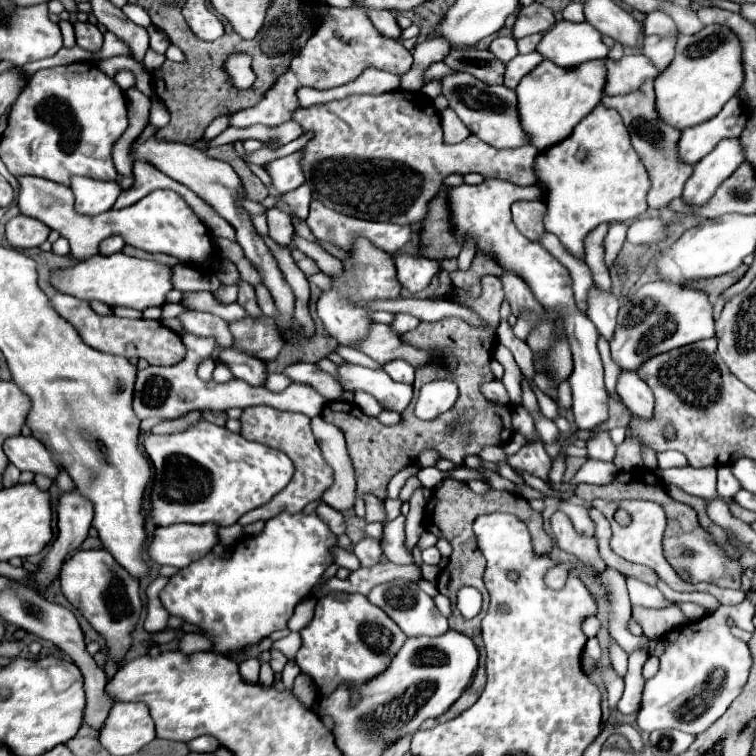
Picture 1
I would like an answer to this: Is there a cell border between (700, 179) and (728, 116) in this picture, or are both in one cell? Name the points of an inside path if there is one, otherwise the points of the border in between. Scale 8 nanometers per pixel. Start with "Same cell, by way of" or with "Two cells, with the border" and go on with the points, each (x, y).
Two cells, with the border (693, 166), (711, 153), (723, 139), (739, 138)

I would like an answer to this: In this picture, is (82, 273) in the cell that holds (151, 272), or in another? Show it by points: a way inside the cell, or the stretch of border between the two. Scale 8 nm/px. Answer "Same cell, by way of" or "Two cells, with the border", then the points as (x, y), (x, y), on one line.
Same cell, by way of (116, 280)

